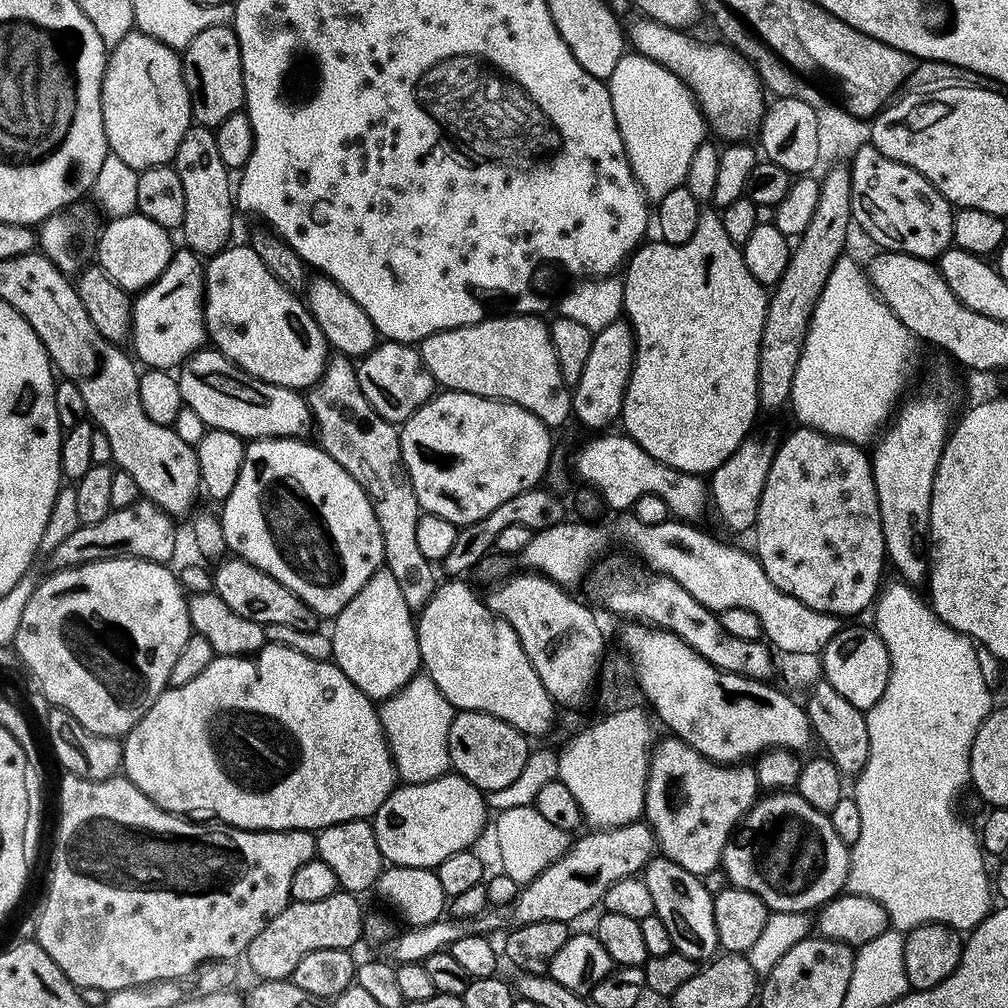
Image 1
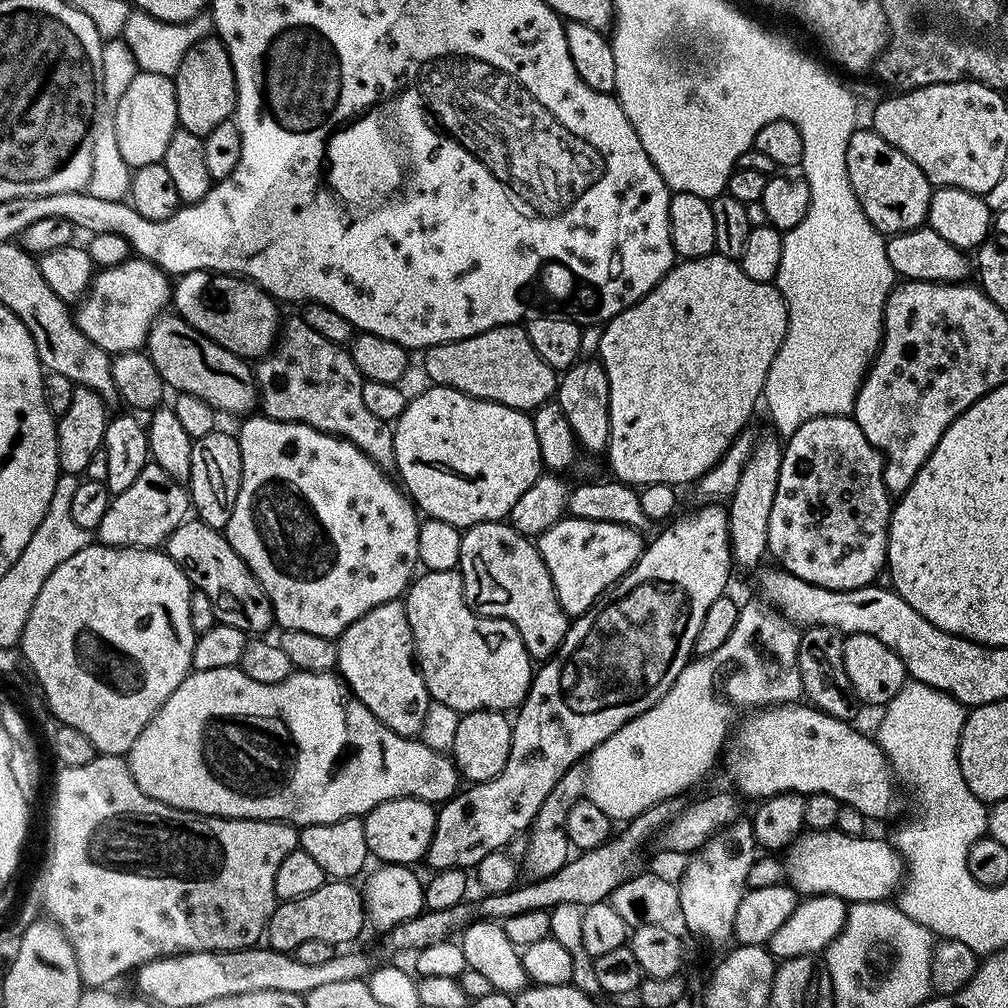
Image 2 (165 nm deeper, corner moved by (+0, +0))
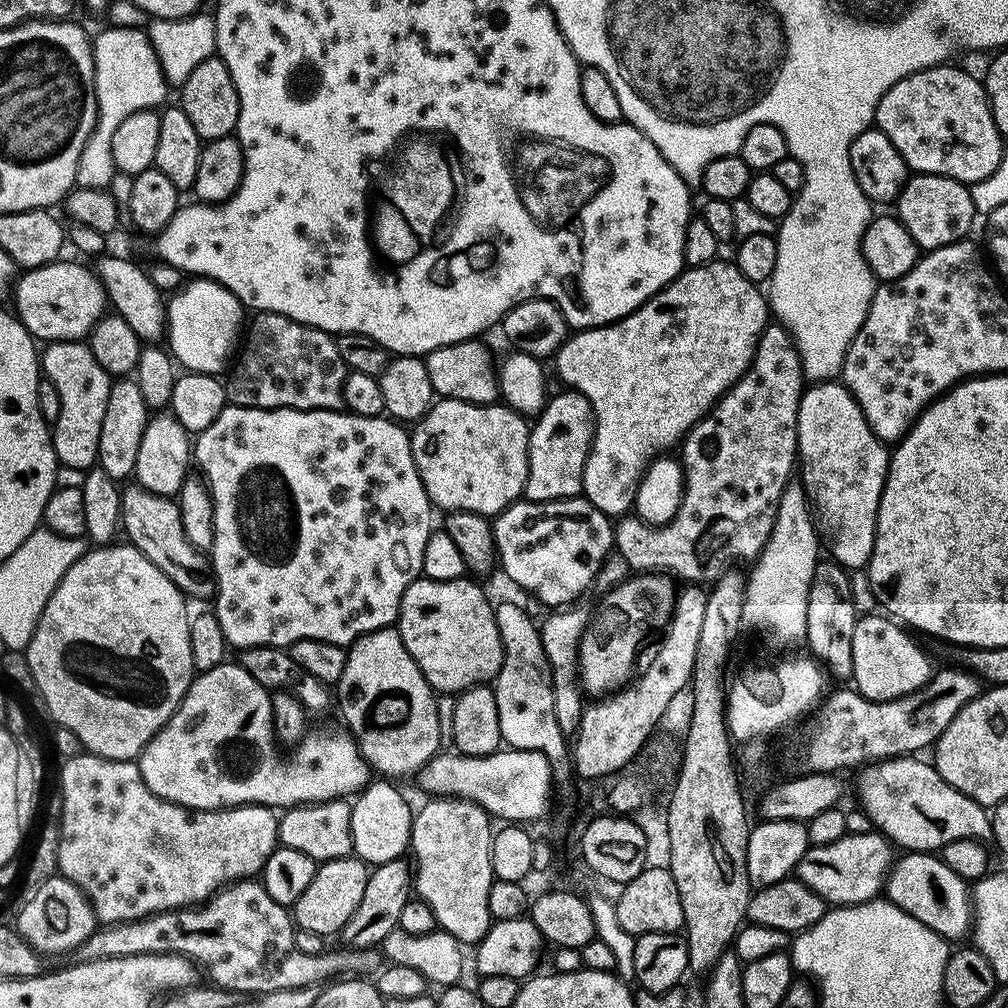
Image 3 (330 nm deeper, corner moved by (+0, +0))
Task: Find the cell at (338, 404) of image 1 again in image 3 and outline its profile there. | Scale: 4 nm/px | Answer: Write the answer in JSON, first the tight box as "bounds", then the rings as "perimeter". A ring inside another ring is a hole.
{"bounds":[226,312,346,412],"perimeter":[[[256,312],[253,315],[252,325],[248,328],[248,337],[243,337],[244,349],[240,352],[240,361],[232,368],[232,373],[226,379],[227,403],[237,408],[297,408],[303,412],[310,410],[326,410],[327,412],[335,412],[344,408],[344,377],[346,375],[346,365],[341,349],[335,344],[333,337],[329,333],[311,328],[305,324],[299,324],[296,320],[286,318],[282,314],[274,314],[273,312]]]}

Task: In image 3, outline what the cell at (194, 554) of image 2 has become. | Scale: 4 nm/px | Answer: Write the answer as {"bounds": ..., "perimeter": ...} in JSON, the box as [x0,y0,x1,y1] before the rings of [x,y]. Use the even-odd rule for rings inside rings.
{"bounds":[120,486,214,596],"perimeter":[[[139,486],[124,488],[120,497],[120,520],[127,543],[136,547],[158,569],[168,576],[183,577],[185,595],[206,596],[213,593],[214,584],[210,577],[210,560],[201,549],[192,544],[183,529],[183,520],[175,499],[159,496]]]}

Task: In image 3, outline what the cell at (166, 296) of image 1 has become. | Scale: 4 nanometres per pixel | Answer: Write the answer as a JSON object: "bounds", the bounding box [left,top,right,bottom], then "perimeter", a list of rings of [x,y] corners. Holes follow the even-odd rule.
{"bounds":[14,258,110,342],"perimeter":[[[67,258],[41,268],[27,269],[15,281],[15,296],[14,315],[37,342],[83,341],[110,304],[103,282],[93,269],[88,264],[75,264]]]}

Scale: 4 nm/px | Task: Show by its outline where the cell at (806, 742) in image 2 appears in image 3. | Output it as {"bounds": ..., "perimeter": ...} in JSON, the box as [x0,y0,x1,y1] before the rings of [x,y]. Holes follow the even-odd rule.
{"bounds":[856,755,992,853],"perimeter":[[[915,755],[895,756],[892,760],[878,760],[859,769],[860,777],[856,780],[856,792],[860,795],[860,804],[866,815],[872,819],[871,827],[884,833],[897,849],[909,852],[939,853],[946,842],[954,842],[958,838],[987,841],[992,834],[990,812],[985,805],[974,802],[966,794],[954,790],[950,782],[946,782],[938,774],[935,765]]]}

